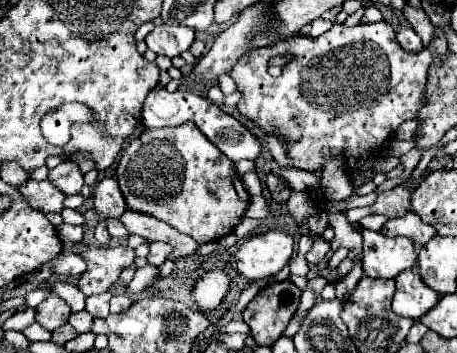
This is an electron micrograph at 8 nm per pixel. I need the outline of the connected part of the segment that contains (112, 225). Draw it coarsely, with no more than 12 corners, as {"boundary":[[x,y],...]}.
{"boundary":[[108,219],[106,229],[114,239],[126,239],[128,231],[124,225]]}

